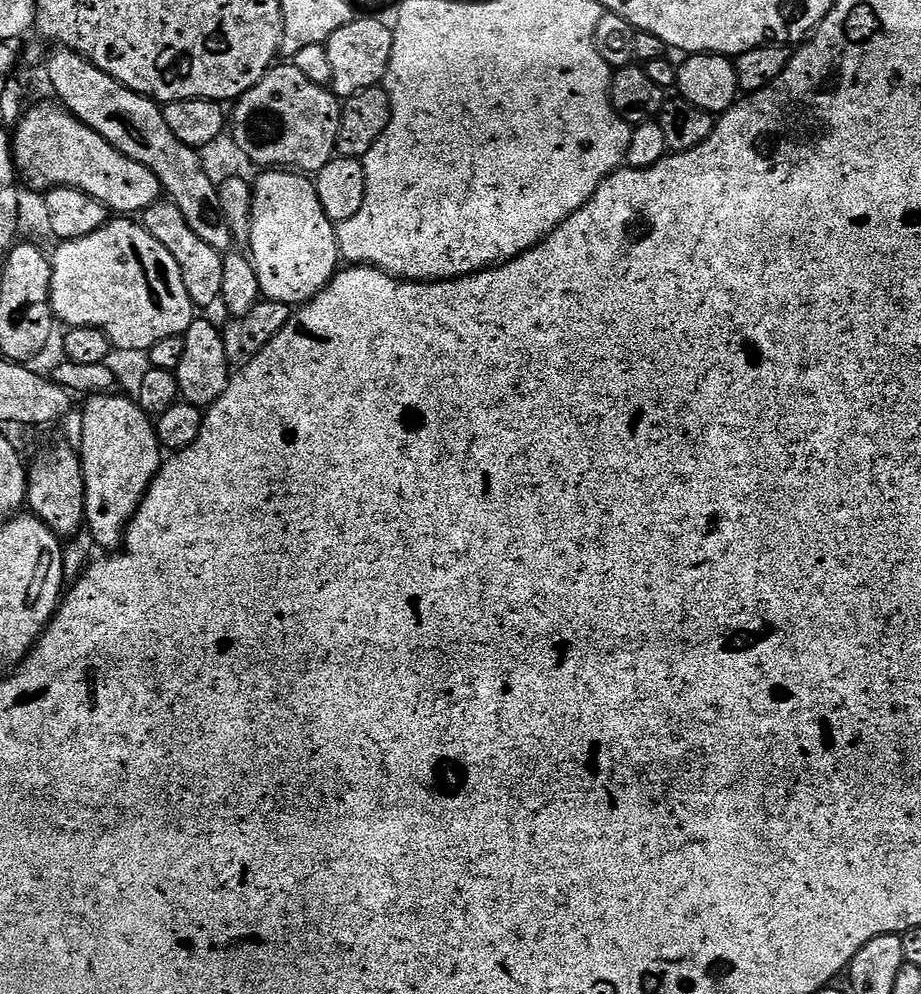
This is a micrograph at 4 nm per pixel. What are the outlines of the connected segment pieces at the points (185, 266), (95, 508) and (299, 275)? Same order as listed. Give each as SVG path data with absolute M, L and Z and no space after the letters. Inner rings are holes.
M161 198L144 209L142 223L151 236L158 238L158 242L162 242L162 246L166 246L170 254L174 254L174 262L178 262L182 270L182 282L186 282L186 294L190 294L193 305L200 309L208 308L214 302L217 303L222 294L224 256L217 252L214 246L202 242L202 238L198 238L194 230L190 230L190 222L186 222L186 214L182 214L182 210L178 210L178 206L171 200Z
M89 395L80 416L80 465L84 471L84 524L97 549L116 550L124 543L128 523L138 510L146 490L162 463L160 439L156 436L153 417L147 416L131 395Z
M296 170L261 173L252 189L252 222L247 245L260 295L265 300L299 306L313 300L338 271L342 257L336 245L336 224L322 210L315 183L307 175Z

